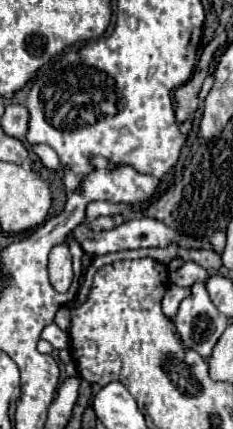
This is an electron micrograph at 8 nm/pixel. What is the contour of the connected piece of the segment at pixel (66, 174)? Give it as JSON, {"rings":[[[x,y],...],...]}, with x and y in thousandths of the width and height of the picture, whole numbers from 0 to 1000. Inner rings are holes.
{"rings":[[[292,392],[266,396],[266,420],[275,420],[275,434],[292,448],[318,448],[343,438],[343,415],[326,406],[309,406],[309,396],[292,396]]]}

